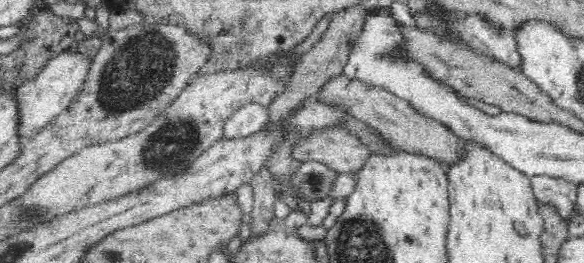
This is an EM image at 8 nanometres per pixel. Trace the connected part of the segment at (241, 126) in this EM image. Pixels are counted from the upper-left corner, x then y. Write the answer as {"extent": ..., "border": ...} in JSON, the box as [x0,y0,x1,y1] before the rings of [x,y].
{"extent":[222,103,269,139],"border":[[[246,103],[226,121],[222,137],[246,139],[263,131],[269,120],[269,109],[262,103]]]}

